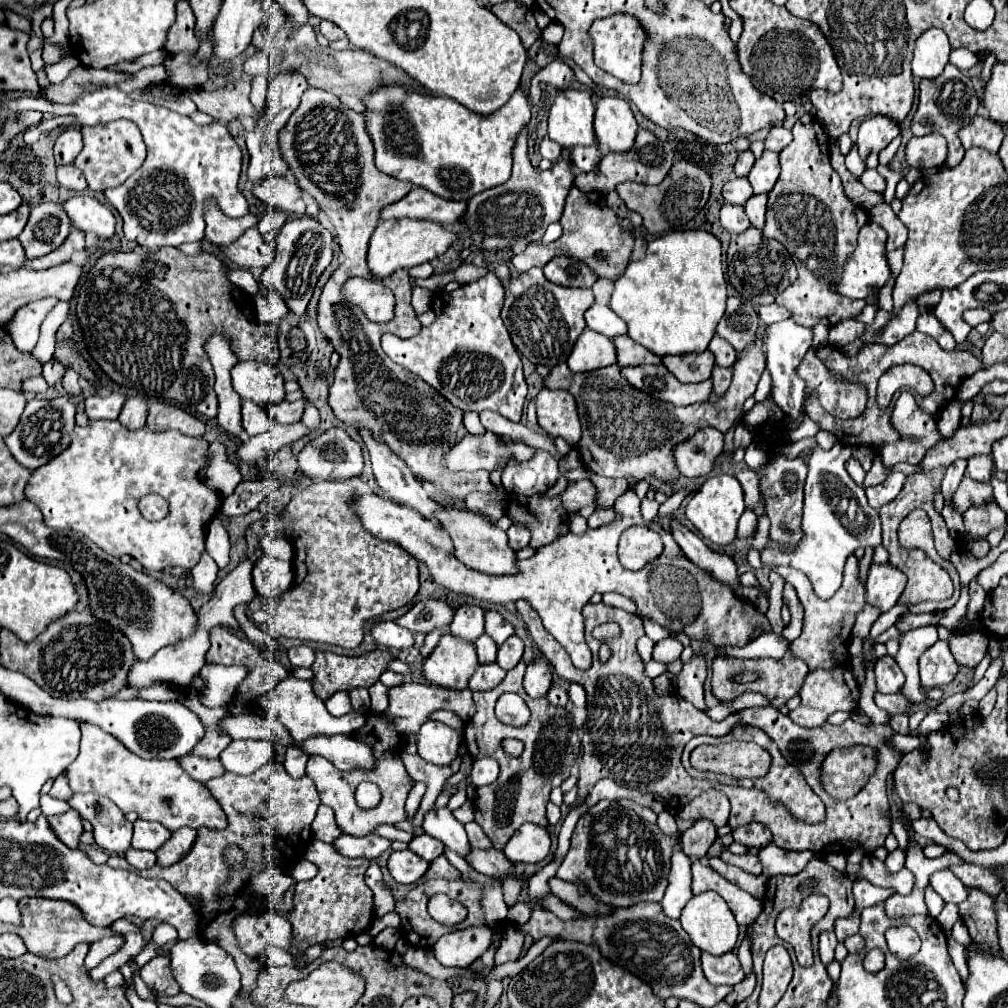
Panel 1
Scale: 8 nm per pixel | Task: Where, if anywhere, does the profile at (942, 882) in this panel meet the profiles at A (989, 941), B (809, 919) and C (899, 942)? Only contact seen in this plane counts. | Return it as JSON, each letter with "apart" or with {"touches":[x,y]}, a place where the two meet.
{"A":{"touches":[966,899]},"B":"apart","C":"apart"}

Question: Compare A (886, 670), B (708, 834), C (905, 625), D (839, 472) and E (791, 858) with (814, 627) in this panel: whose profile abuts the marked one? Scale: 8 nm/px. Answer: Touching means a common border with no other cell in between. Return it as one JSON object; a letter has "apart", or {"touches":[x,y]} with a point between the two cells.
{"A":"apart","B":"apart","C":"apart","D":{"touches":[811,582]},"E":"apart"}

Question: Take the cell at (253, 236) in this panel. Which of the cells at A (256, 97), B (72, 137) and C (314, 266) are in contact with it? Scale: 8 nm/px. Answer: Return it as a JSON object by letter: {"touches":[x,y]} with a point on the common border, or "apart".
{"A":"apart","B":"apart","C":{"touches":[273,258]}}

